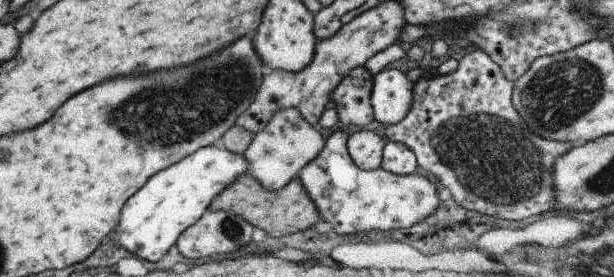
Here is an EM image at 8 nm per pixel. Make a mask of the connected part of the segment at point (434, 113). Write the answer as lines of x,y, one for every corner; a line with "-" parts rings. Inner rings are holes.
480,49
462,56
457,64
457,68
450,75
442,76
436,74
434,76
426,76
424,74
415,83
412,83
413,91
411,92
411,105
408,114
405,114
405,117
399,123
386,125
386,128
384,128
385,137
388,141
398,141
410,148
417,160
417,165
426,170
426,172
434,174
438,178
438,182
450,191
452,198
454,198
453,200
462,208
466,208
466,210
474,210
474,212
480,212
480,214
488,214
488,216
506,220
522,220
522,218
528,218
528,216
538,216
538,214
554,210
557,200
554,198
555,192
551,185
551,167
553,162
555,158
558,158
558,155
563,155
572,147
580,146
584,142
580,141
574,144
556,142
532,132
527,127
527,124
523,122
523,118
518,114
511,101
512,83
509,83
504,78
500,67

